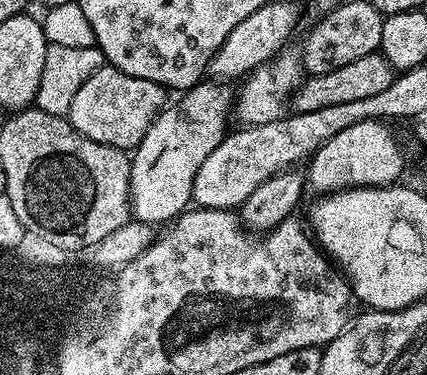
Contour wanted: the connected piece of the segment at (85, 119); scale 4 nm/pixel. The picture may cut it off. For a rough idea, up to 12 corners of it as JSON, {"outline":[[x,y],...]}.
{"outline":[[107,63],[76,91],[68,120],[133,151],[167,90]]}

